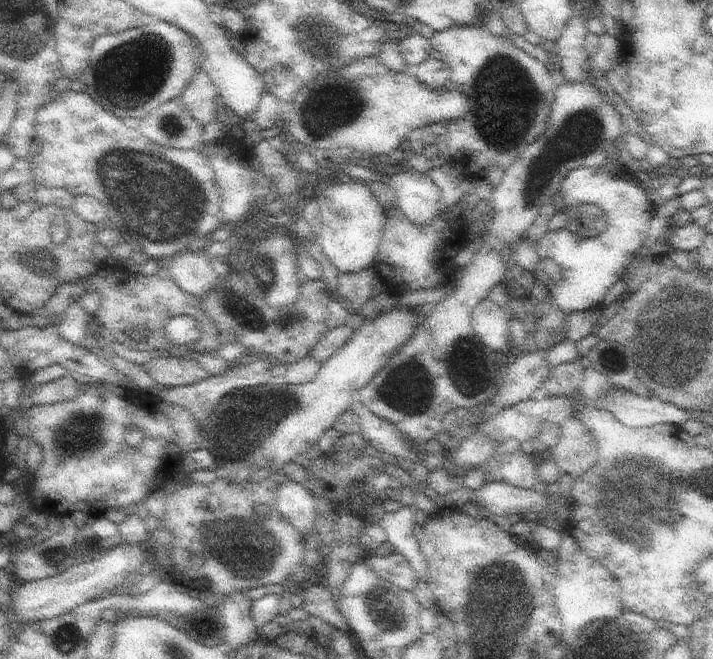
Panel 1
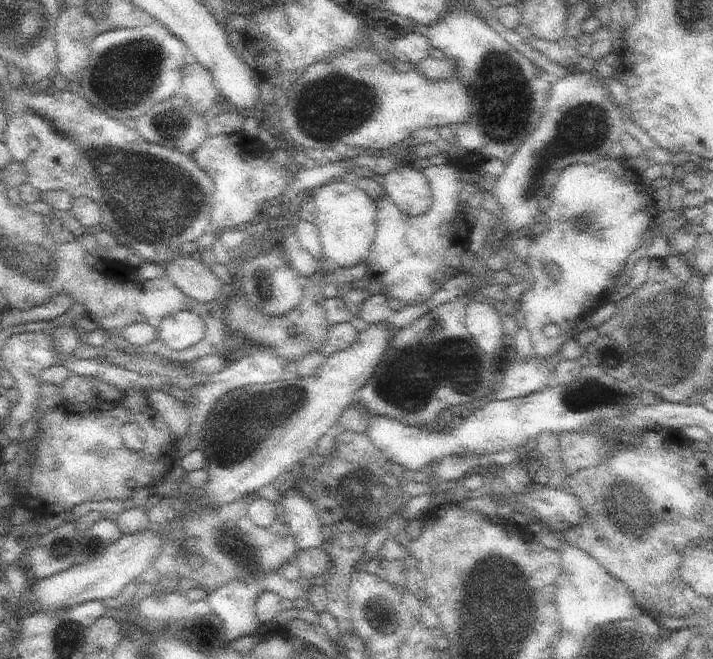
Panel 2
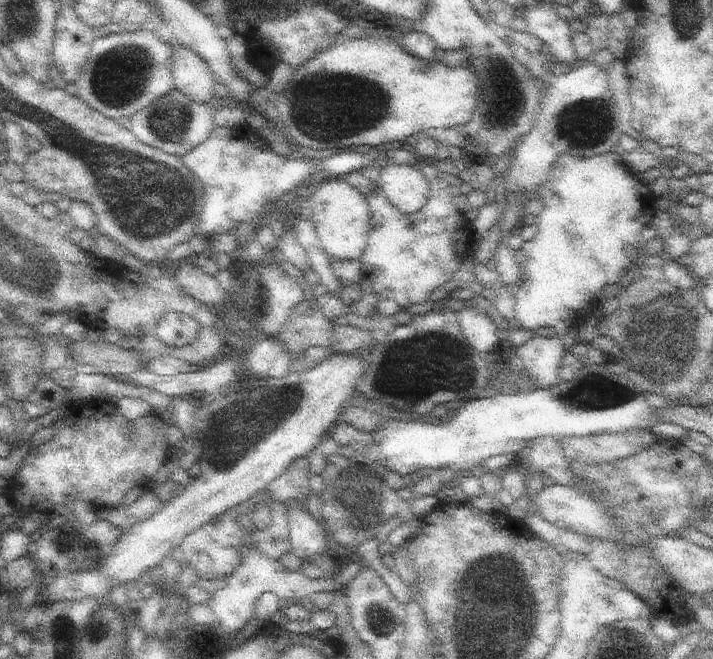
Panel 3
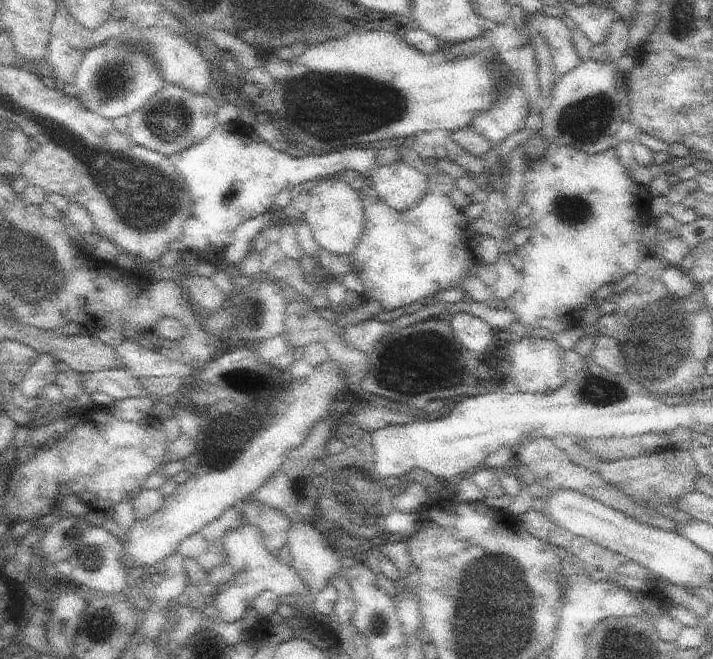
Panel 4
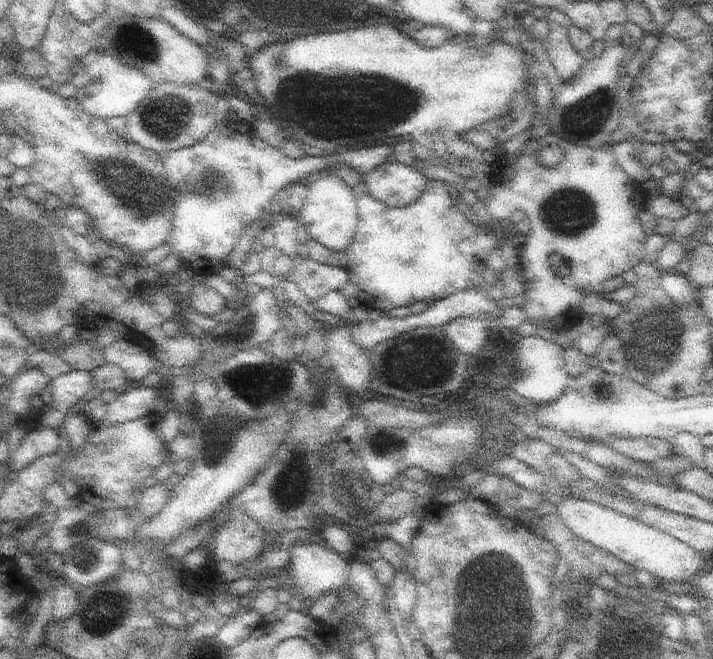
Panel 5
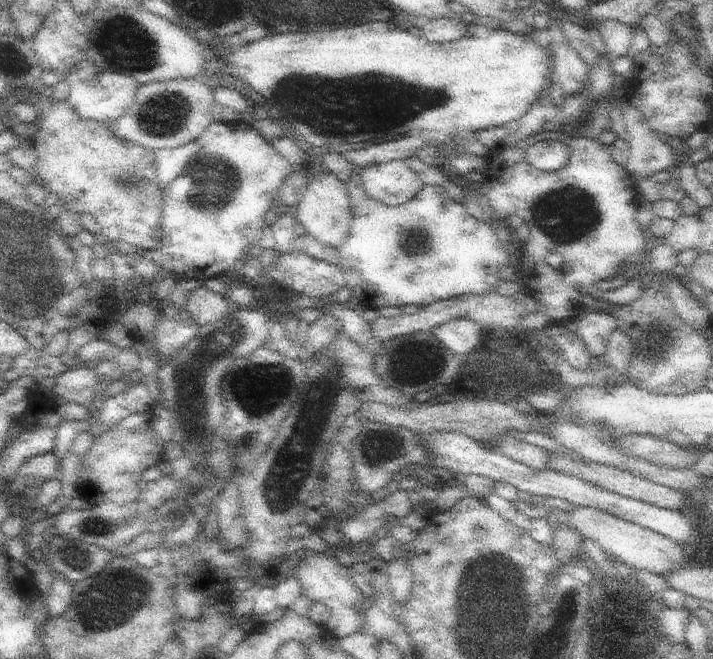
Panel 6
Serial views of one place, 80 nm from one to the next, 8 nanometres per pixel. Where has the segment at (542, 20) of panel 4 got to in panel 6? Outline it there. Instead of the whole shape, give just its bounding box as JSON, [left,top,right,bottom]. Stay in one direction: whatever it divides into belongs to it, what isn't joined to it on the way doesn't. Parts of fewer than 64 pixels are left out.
[548,18,589,96]

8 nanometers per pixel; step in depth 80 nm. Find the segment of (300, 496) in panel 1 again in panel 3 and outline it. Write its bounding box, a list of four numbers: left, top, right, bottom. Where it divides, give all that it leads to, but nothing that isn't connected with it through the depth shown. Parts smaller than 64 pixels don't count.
[289,503,329,561]

